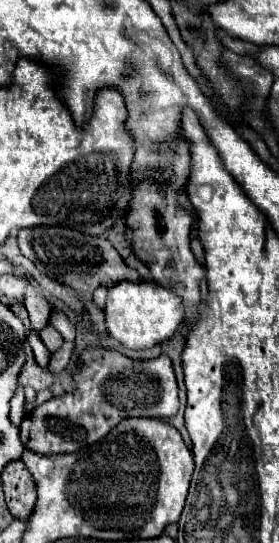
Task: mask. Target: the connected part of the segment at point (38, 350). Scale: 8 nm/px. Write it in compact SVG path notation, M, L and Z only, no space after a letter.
M32 332L32 334L28 336L28 340L30 340L30 344L32 344L32 350L34 350L34 356L36 356L38 366L40 366L40 368L48 368L48 364L50 364L50 352L48 352L48 348L42 344L42 340L38 338L36 332Z

